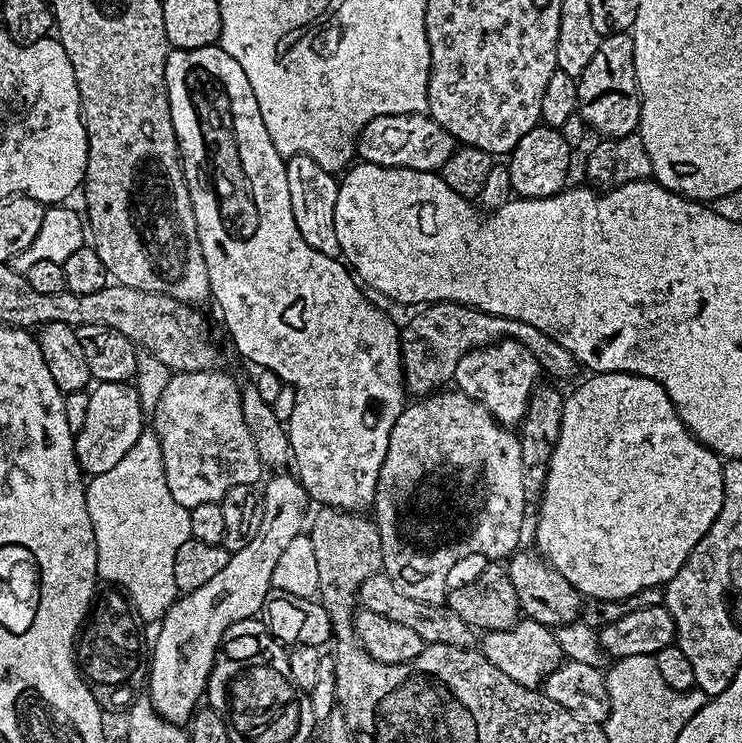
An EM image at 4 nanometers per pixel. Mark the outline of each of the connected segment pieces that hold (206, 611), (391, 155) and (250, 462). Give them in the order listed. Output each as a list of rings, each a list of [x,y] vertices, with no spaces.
[[[288,474],[273,475],[276,477],[262,488],[264,509],[258,534],[250,538],[245,548],[231,553],[228,565],[215,578],[210,578],[206,586],[177,598],[166,610],[164,619],[159,621],[156,645],[150,648],[146,696],[156,713],[171,724],[183,725],[192,719],[193,712],[205,699],[208,676],[221,651],[224,632],[234,626],[234,622],[253,619],[263,609],[265,598],[273,591],[272,575],[278,557],[293,538],[305,531],[310,516],[308,491],[295,475],[284,475]]]
[[[394,114],[393,116],[376,116],[374,122],[370,122],[363,128],[359,136],[356,138],[356,156],[366,164],[380,164],[383,168],[409,168],[410,170],[418,170],[419,172],[435,172],[439,173],[441,166],[446,162],[446,158],[450,158],[450,154],[456,151],[458,142],[449,132],[442,126],[438,126],[438,122],[434,122],[432,117],[427,114]]]
[[[220,371],[169,375],[166,390],[162,390],[162,398],[158,398],[154,409],[154,431],[160,439],[166,484],[170,486],[174,502],[189,510],[194,506],[202,506],[202,502],[223,500],[234,486],[255,485],[262,473],[258,450],[254,450],[254,438],[250,438],[250,430],[242,418],[241,385],[236,385],[234,377]]]

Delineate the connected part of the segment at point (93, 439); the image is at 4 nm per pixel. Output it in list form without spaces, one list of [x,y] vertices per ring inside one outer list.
[[[106,382],[97,383],[95,387],[88,392],[90,406],[86,409],[86,422],[82,422],[82,430],[75,433],[80,471],[89,477],[101,476],[106,474],[106,470],[114,470],[114,466],[126,458],[126,450],[130,450],[130,446],[134,446],[134,442],[138,442],[146,430],[146,409],[131,383]]]

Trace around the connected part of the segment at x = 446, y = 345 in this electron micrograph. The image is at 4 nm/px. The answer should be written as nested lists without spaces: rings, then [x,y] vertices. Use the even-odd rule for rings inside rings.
[[[447,302],[429,304],[421,307],[417,312],[420,313],[417,316],[410,317],[408,325],[403,325],[400,333],[400,357],[404,367],[404,387],[411,395],[413,392],[413,397],[423,398],[435,393],[437,390],[443,389],[447,385],[444,383],[449,383],[452,380],[452,375],[458,366],[458,361],[471,348],[481,348],[487,344],[496,344],[500,340],[513,340],[522,346],[526,346],[526,350],[530,350],[530,354],[534,354],[534,358],[538,358],[541,373],[553,381],[561,382],[560,380],[568,380],[578,371],[574,354],[570,350],[566,350],[566,346],[558,346],[558,342],[554,342],[554,338],[542,334],[542,330],[538,330],[538,326],[530,326],[521,320],[511,320],[510,318],[502,318],[494,314],[479,312],[477,308],[471,308],[465,304],[449,304]]]

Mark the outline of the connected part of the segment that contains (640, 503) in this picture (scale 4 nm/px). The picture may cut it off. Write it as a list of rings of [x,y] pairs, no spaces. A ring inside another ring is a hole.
[[[597,372],[587,377],[585,384],[580,384],[564,397],[564,417],[562,430],[558,434],[558,442],[554,446],[554,454],[548,463],[548,473],[544,490],[538,497],[540,513],[536,516],[535,551],[552,567],[579,590],[581,597],[593,600],[621,600],[630,594],[636,594],[647,587],[661,587],[667,584],[674,574],[678,574],[686,558],[698,546],[698,542],[710,530],[714,518],[718,518],[718,510],[722,510],[724,497],[724,466],[721,457],[711,448],[701,444],[689,432],[682,418],[676,413],[672,399],[656,380],[649,376],[637,376],[631,372]]]

